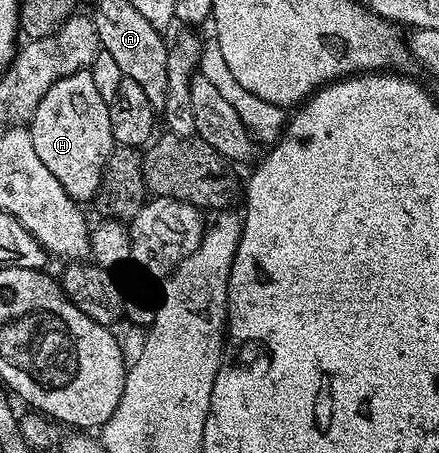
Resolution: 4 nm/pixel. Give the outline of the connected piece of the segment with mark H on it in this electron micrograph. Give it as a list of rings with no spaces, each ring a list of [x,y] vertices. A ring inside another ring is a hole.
[[[89,71],[73,73],[48,87],[40,107],[30,117],[28,128],[32,135],[32,147],[40,155],[40,163],[60,179],[60,187],[79,203],[94,201],[102,182],[102,172],[113,155],[116,142],[112,135],[110,107],[100,99],[96,83],[92,83]]]

